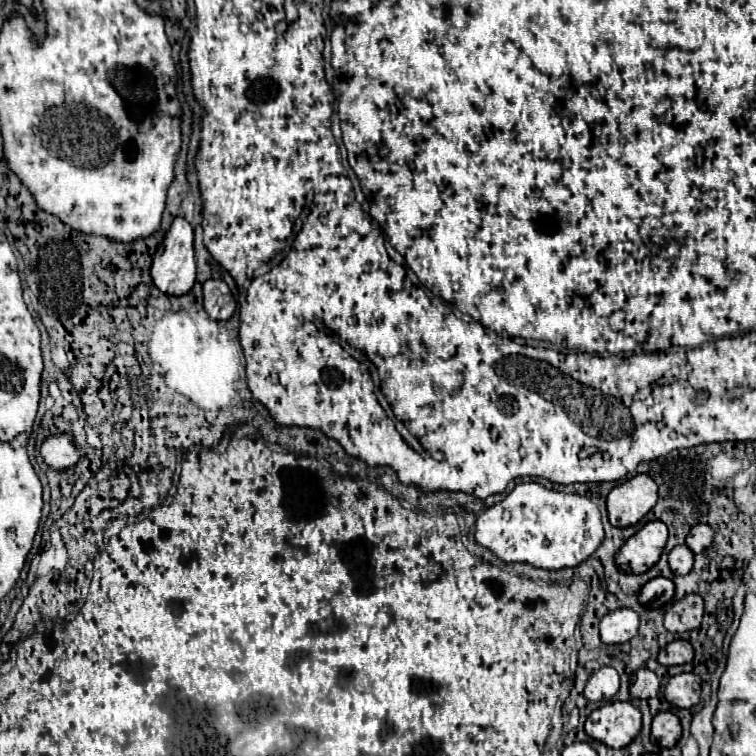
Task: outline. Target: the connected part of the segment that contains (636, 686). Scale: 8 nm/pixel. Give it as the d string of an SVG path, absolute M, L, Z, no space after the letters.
M647 667L635 671L635 675L631 677L631 687L629 693L633 699L651 699L659 693L659 679L653 671L649 671Z

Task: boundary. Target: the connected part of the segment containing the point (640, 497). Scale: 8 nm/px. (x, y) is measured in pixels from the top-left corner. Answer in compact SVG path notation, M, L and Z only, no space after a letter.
M635 475L617 485L607 497L609 521L613 527L629 527L641 521L657 503L657 485L649 475Z

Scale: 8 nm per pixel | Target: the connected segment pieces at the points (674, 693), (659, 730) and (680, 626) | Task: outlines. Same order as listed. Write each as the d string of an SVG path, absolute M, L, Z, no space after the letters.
M695 673L675 675L665 687L665 699L679 709L689 709L697 705L699 697L701 697L701 679Z
M671 711L657 713L653 717L653 729L651 735L659 747L675 747L675 743L681 737L681 725L679 717L673 715Z
M685 595L681 601L675 601L665 613L665 629L671 633L683 633L697 629L703 617L703 599L701 595Z

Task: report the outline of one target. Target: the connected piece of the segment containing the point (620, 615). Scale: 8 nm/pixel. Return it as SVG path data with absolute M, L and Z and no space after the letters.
M617 609L607 613L601 623L601 641L607 645L621 645L627 643L637 635L639 629L639 615L633 609Z

